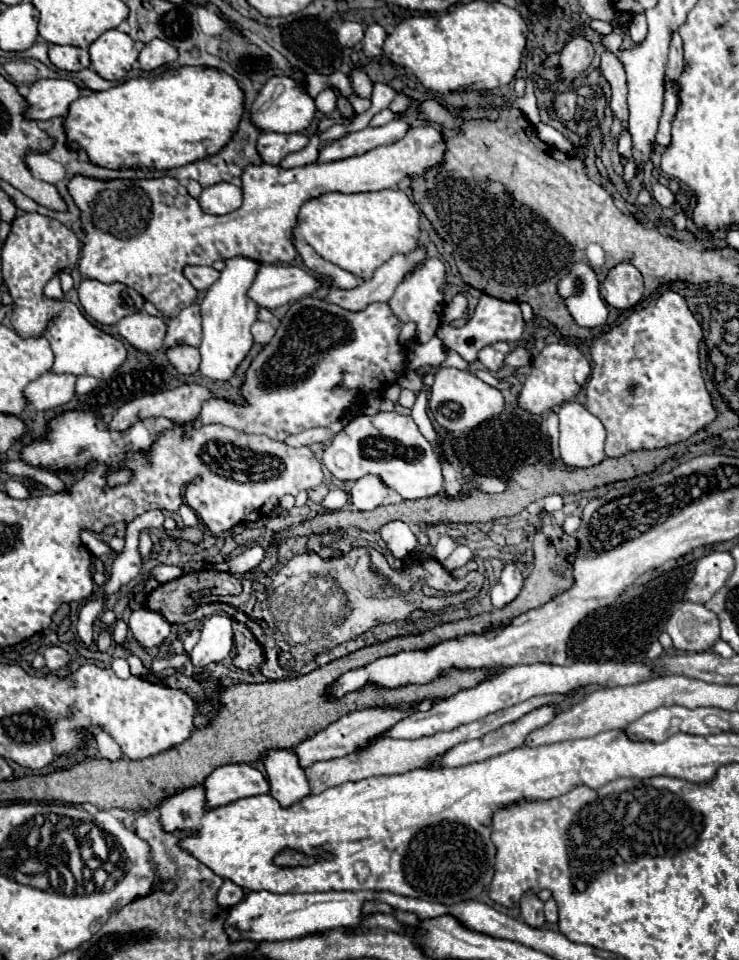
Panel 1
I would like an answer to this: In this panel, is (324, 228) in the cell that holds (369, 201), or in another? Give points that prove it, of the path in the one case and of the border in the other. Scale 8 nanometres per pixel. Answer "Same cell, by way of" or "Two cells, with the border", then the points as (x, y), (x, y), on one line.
Same cell, by way of (369, 215), (359, 221), (354, 228)

